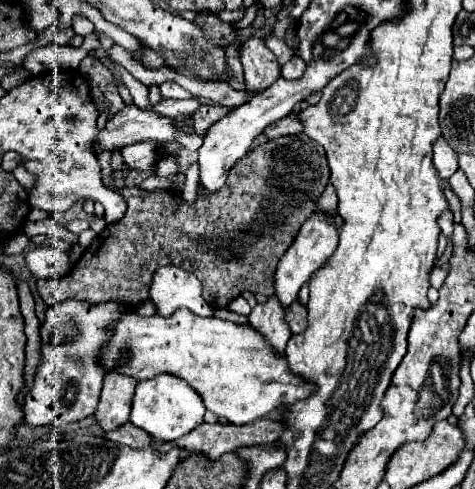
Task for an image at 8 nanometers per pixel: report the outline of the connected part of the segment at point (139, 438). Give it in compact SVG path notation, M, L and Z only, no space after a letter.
M130 422L124 424L124 426L120 426L120 428L116 428L114 432L110 432L108 438L110 438L112 442L126 444L126 446L130 446L130 448L146 448L146 446L150 444L150 440L152 440L144 430L134 428Z

